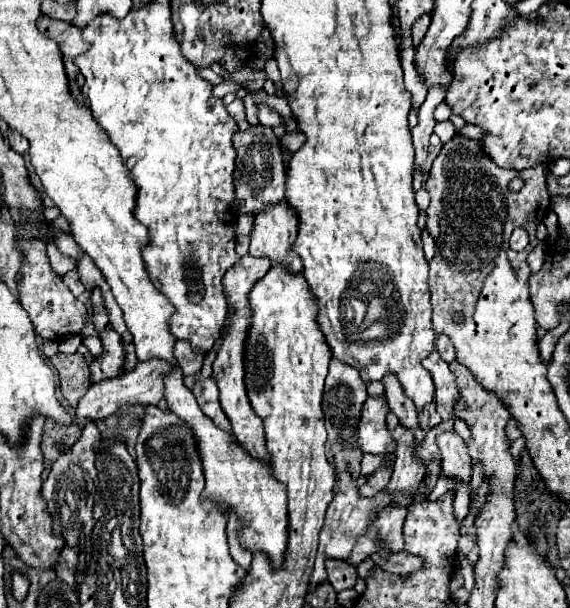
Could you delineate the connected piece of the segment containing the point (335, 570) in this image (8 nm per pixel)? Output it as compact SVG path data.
M329 560L325 564L325 568L327 568L327 580L335 588L335 592L341 592L341 590L355 586L357 570L351 564L347 564L343 560Z

